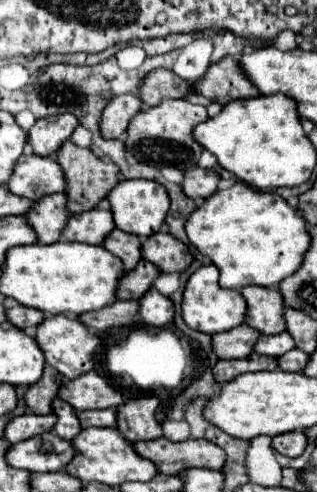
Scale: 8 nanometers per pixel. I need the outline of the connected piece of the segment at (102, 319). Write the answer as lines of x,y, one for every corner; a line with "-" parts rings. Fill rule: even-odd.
116,300
112,306
104,306
96,310
96,314
80,314
80,322
86,322
88,328
94,330
110,330
118,326
128,326
136,320
138,302
136,300

